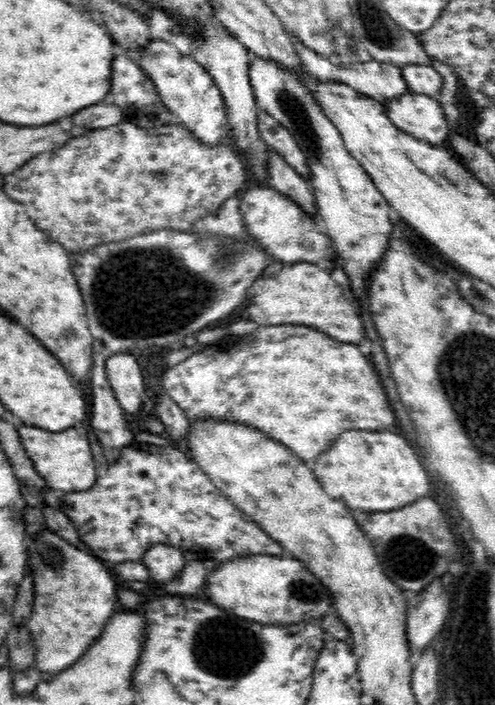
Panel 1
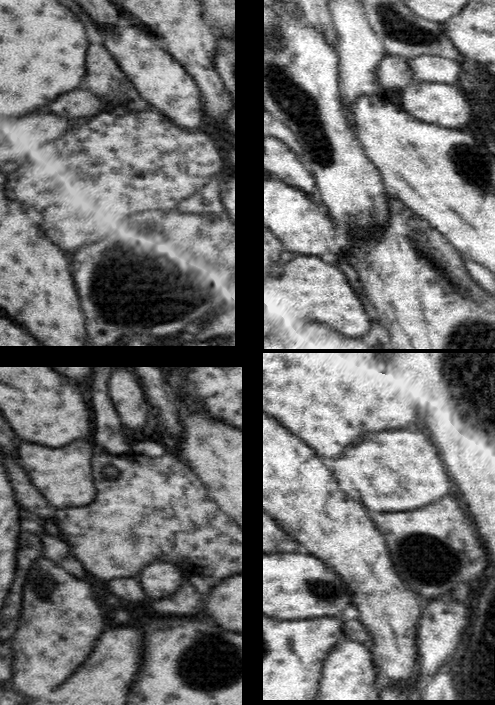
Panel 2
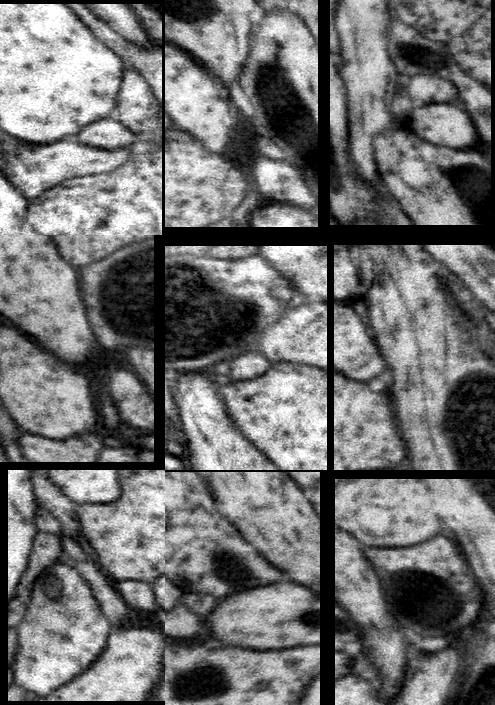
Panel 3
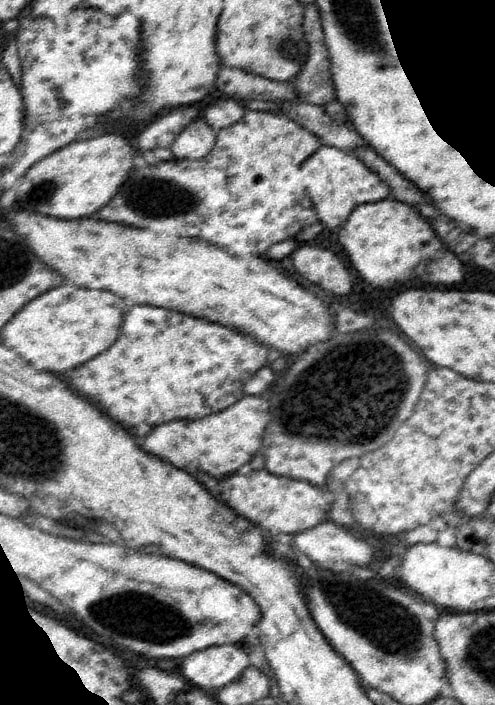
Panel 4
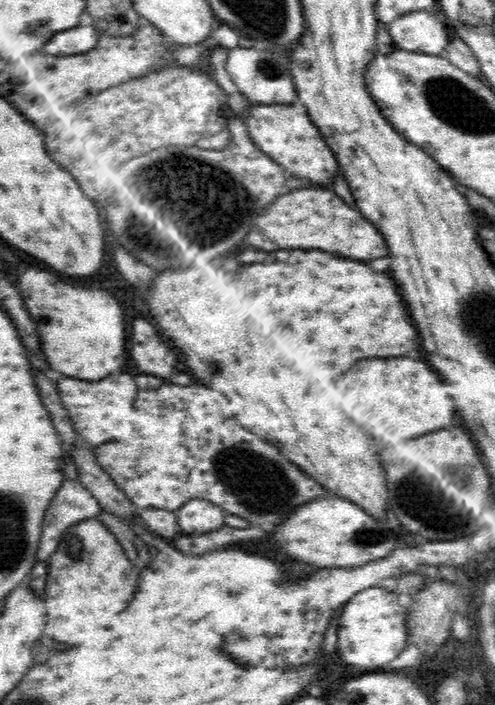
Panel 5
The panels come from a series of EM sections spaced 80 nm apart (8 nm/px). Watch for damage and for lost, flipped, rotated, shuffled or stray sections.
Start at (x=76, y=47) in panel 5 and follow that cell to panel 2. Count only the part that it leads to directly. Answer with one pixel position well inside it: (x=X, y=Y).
(x=79, y=103)

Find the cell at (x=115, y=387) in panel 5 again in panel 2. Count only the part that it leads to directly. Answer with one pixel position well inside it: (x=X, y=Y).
(x=64, y=476)

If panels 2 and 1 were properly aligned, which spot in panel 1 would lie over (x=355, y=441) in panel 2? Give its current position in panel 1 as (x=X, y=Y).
(x=339, y=437)

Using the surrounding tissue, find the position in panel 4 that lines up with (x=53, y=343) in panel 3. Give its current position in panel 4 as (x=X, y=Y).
(x=413, y=286)

